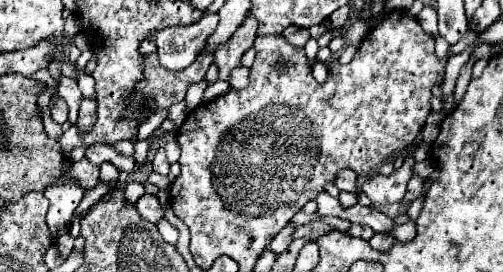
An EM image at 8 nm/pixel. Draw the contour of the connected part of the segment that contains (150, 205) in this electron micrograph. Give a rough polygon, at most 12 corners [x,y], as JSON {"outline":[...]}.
{"outline":[[153,195],[135,203],[143,219],[155,223],[163,219],[163,205]]}

